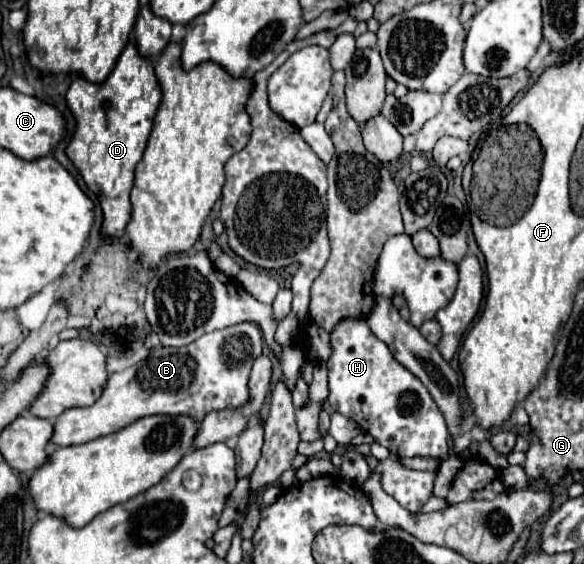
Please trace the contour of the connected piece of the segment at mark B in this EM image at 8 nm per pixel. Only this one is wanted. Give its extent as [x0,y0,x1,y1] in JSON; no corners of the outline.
[51,323,263,447]

